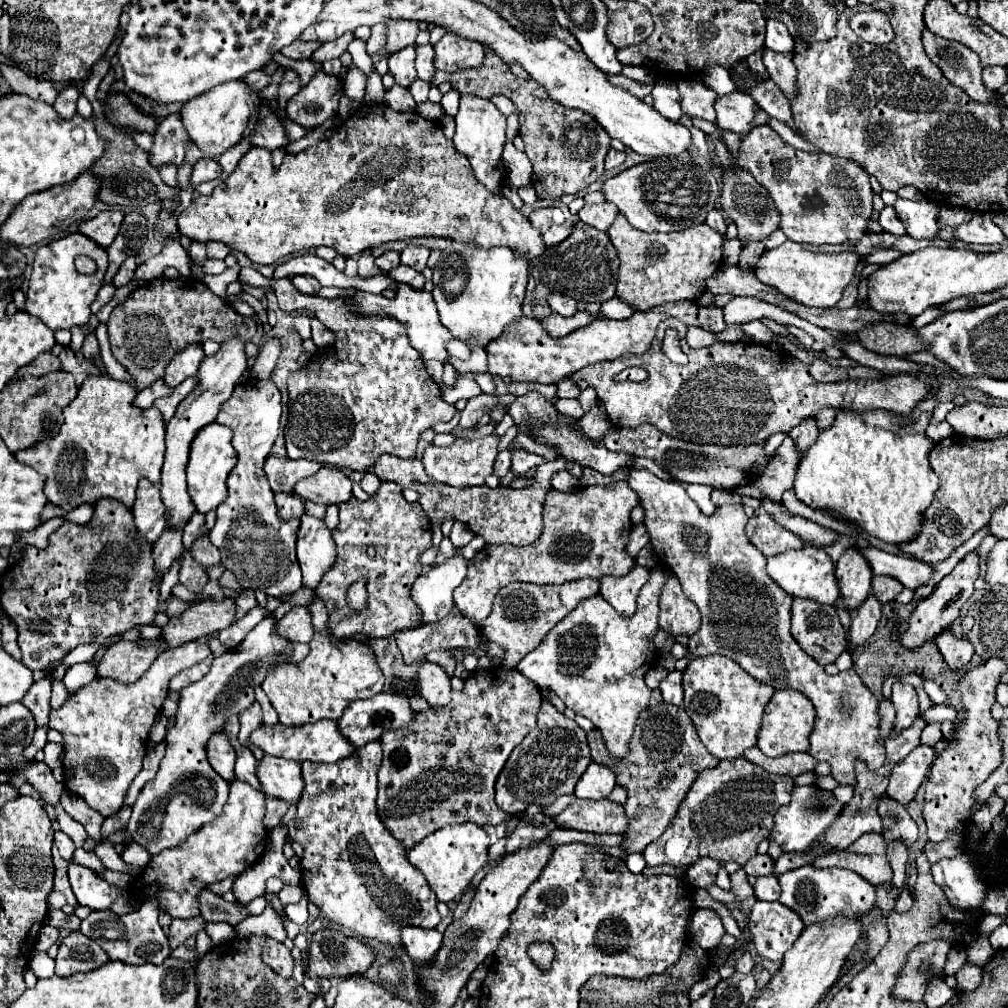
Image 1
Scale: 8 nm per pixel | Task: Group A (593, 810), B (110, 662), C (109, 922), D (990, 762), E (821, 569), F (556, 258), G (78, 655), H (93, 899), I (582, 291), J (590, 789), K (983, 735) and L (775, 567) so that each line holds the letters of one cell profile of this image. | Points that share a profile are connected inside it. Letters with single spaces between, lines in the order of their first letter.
A
B
C
D K
E L
F I
G
H
J

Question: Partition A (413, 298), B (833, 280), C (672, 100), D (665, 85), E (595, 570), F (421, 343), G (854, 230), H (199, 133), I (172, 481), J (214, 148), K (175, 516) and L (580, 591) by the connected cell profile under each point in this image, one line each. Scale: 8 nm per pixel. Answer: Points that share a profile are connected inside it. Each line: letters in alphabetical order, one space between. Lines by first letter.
A F
B
C D
E
G
H J
I K
L

